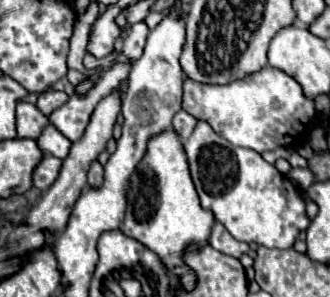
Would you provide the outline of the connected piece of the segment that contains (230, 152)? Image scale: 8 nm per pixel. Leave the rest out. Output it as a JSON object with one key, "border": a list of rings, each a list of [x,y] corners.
{"border":[[[196,120],[196,128],[184,142],[184,150],[202,206],[212,210],[216,220],[222,222],[236,240],[284,250],[308,228],[310,220],[298,188],[280,174],[276,166],[262,160],[258,152],[226,142],[226,138],[214,134],[202,120]]]}

